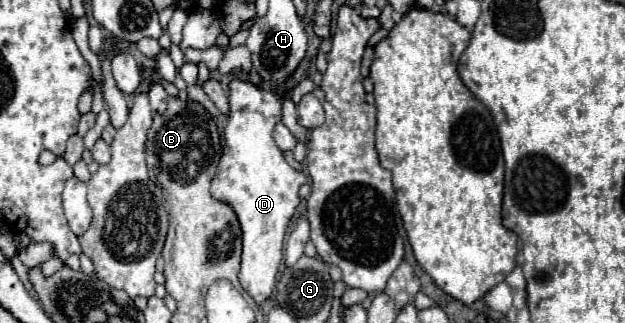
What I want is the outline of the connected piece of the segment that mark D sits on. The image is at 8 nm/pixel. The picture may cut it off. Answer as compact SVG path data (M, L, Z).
M235 78L229 84L229 118L225 126L225 146L211 194L231 204L243 230L243 256L239 282L243 290L261 304L275 288L279 264L283 260L283 238L301 198L299 188L307 182L305 172L291 168L273 140L273 126L281 120L281 98L249 82Z

